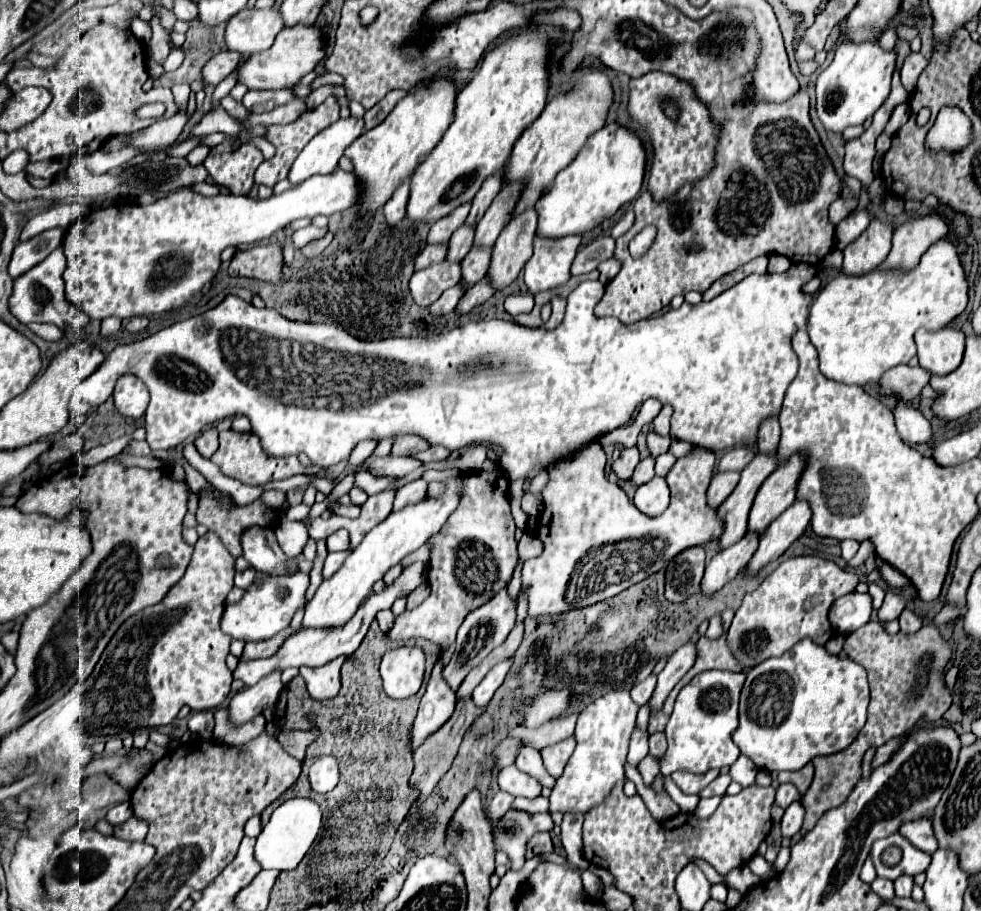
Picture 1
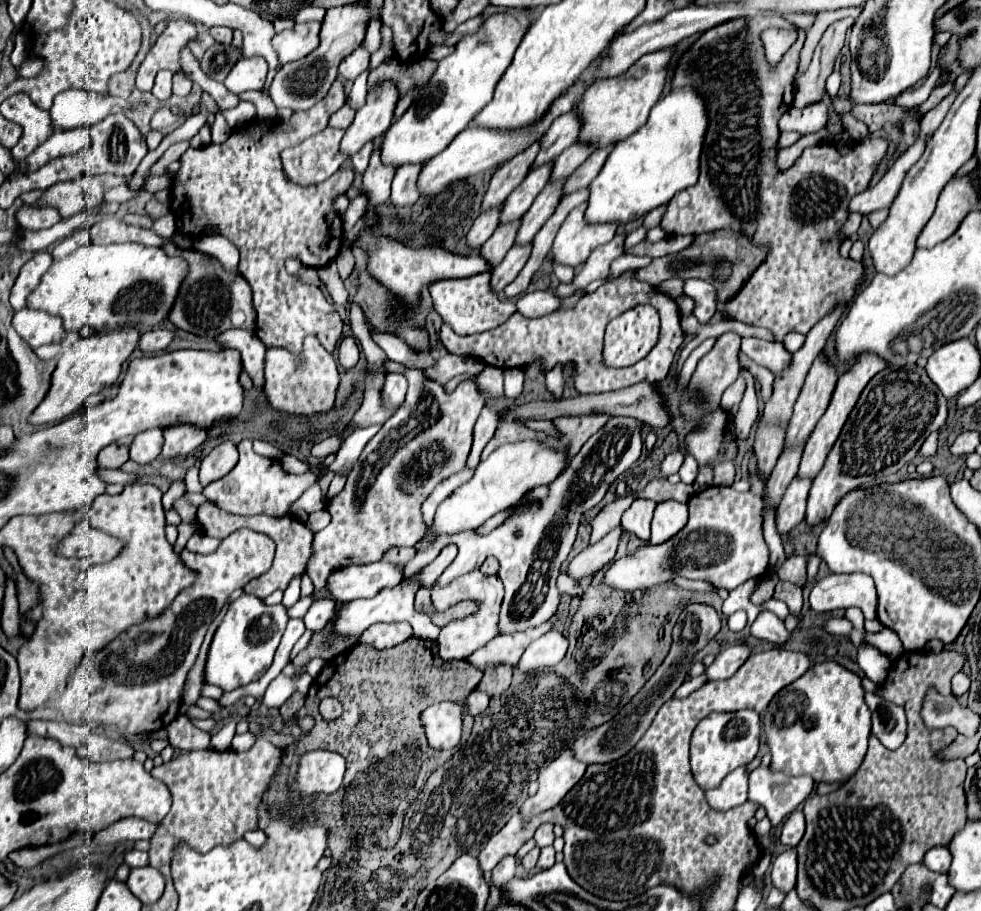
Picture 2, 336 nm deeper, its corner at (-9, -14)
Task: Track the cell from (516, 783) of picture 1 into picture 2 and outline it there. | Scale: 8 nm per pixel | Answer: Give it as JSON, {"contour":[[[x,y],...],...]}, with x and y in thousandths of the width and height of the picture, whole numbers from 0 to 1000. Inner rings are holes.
{"contour":[[[555,905],[546,911],[544,915],[544,922],[546,922],[546,929],[548,931],[555,931],[555,929],[561,929],[565,924],[565,913],[563,913],[563,905]]]}

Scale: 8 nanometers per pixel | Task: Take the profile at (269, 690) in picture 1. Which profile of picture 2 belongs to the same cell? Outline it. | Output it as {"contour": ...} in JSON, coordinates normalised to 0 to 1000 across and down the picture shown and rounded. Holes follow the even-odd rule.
{"contour":[[[412,634],[406,643],[402,645],[393,645],[389,648],[385,654],[375,656],[375,659],[359,659],[351,665],[351,670],[345,674],[343,683],[340,683],[340,694],[345,698],[361,698],[361,696],[369,696],[373,689],[377,689],[379,685],[385,683],[418,683],[422,689],[422,698],[424,700],[432,700],[432,703],[444,703],[449,689],[440,685],[438,676],[428,674],[422,670],[422,654],[428,648],[428,637],[422,634]]]}

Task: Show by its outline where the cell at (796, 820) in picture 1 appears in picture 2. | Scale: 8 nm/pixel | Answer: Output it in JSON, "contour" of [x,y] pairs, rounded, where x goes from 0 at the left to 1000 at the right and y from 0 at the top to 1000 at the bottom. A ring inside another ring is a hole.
{"contour":[[[809,931],[799,933],[787,946],[787,970],[799,981],[803,981],[811,973],[811,933]]]}

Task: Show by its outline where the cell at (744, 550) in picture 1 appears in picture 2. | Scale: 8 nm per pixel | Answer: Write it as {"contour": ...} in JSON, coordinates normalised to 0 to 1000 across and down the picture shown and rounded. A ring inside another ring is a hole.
{"contour":[[[811,523],[801,536],[801,542],[791,560],[791,577],[795,586],[803,586],[815,571],[822,566],[822,549],[826,540],[828,527]]]}

